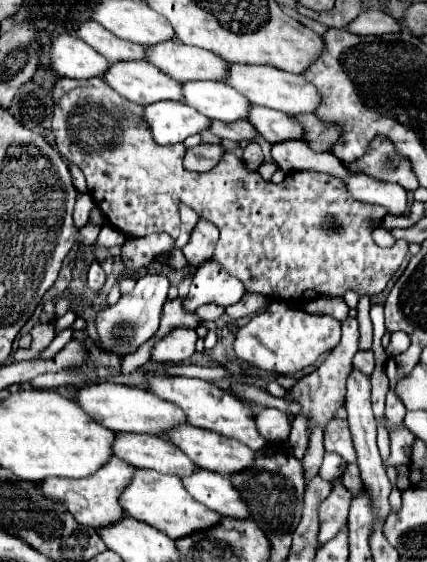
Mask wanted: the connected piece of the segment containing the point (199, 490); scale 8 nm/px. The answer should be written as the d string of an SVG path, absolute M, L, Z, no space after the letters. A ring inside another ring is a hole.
M198 469L182 481L188 493L208 509L232 519L250 519L248 505L244 505L240 493L230 485L228 477Z

